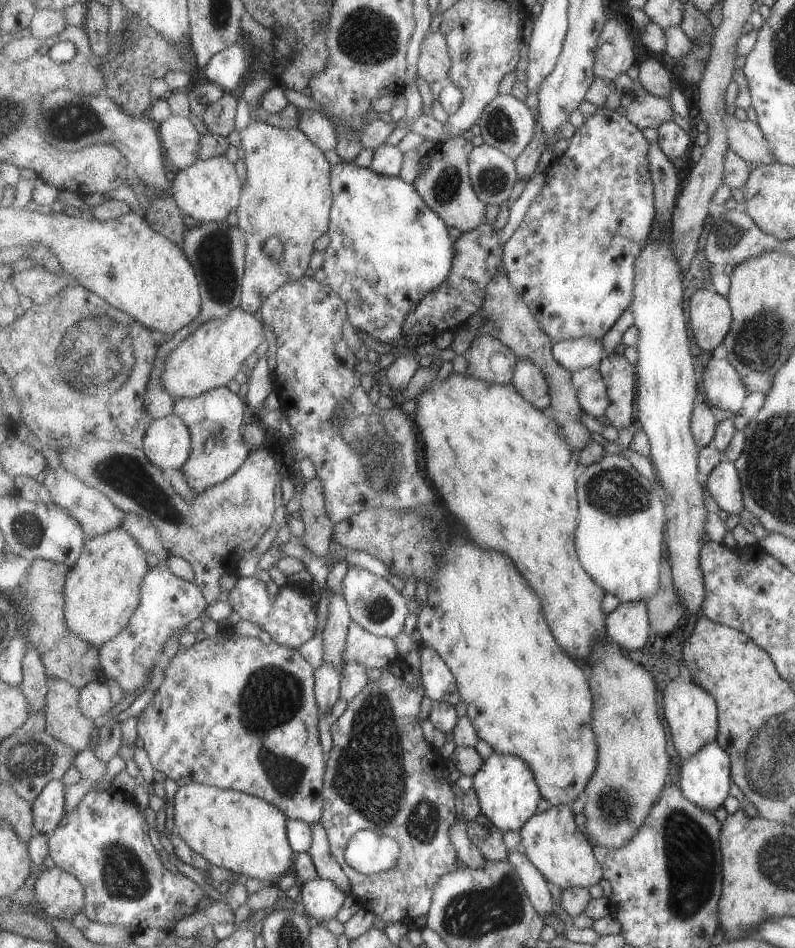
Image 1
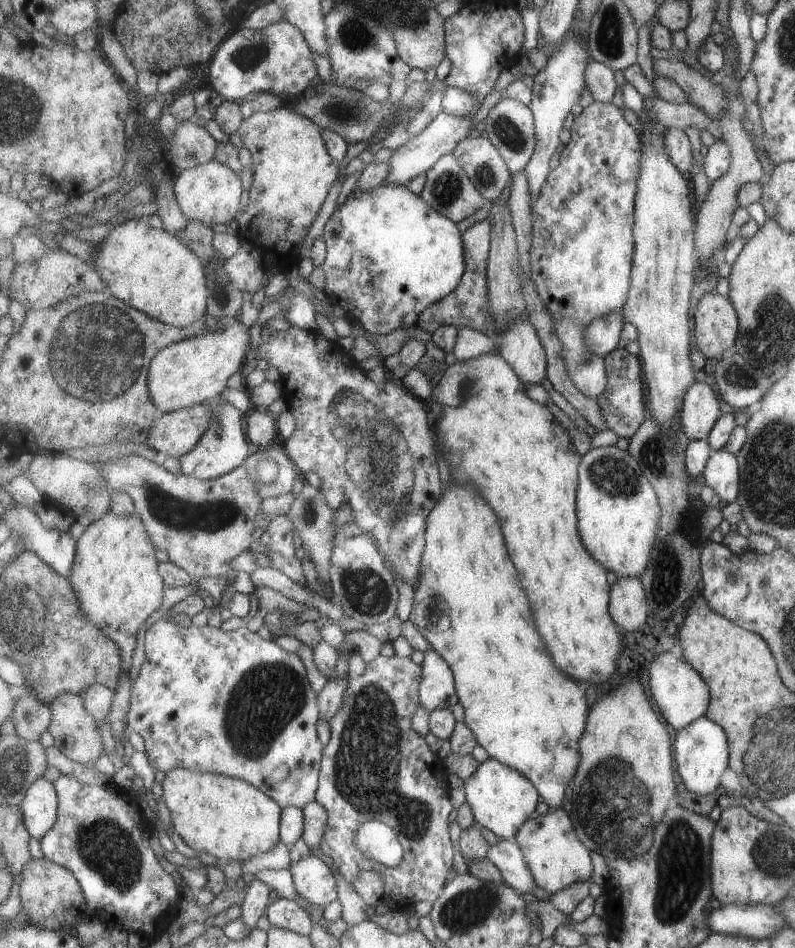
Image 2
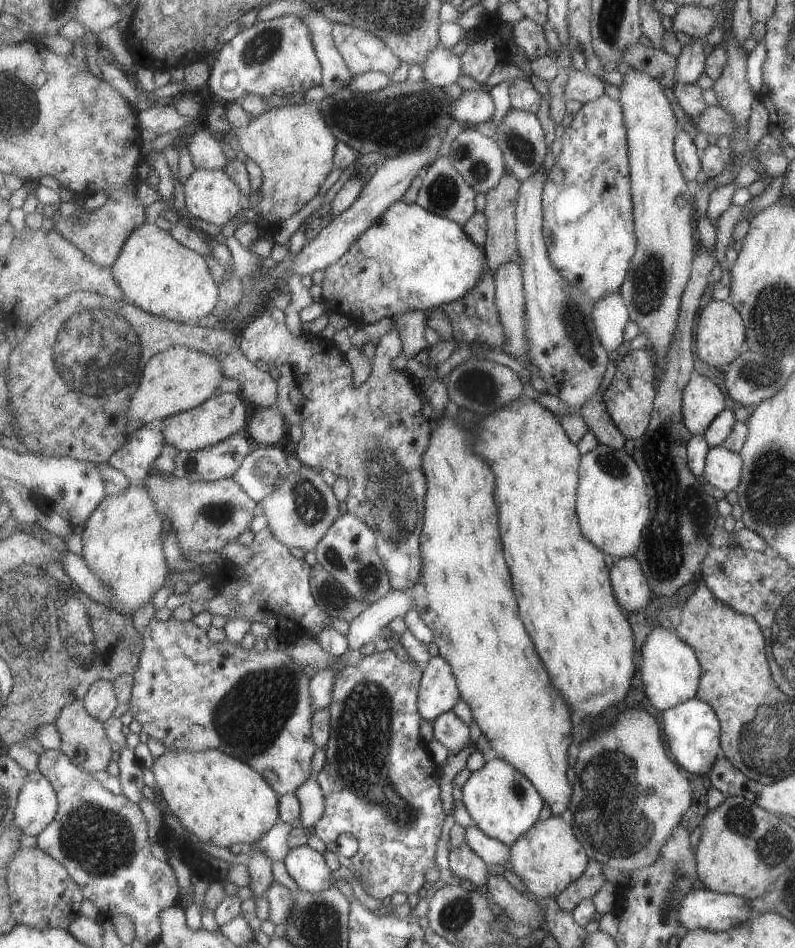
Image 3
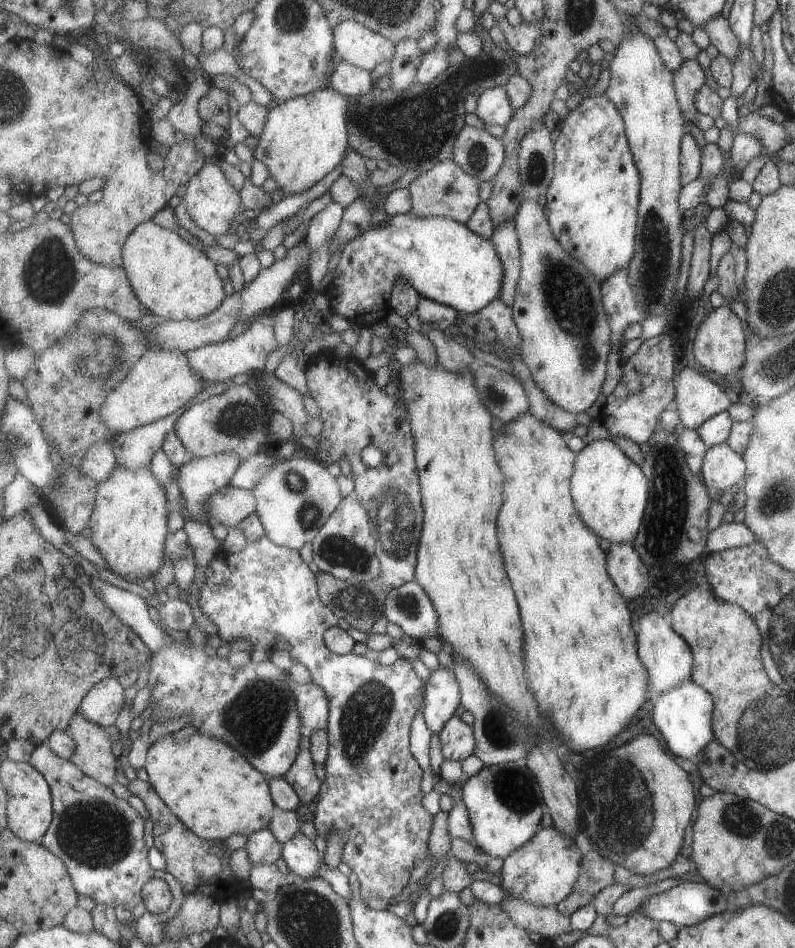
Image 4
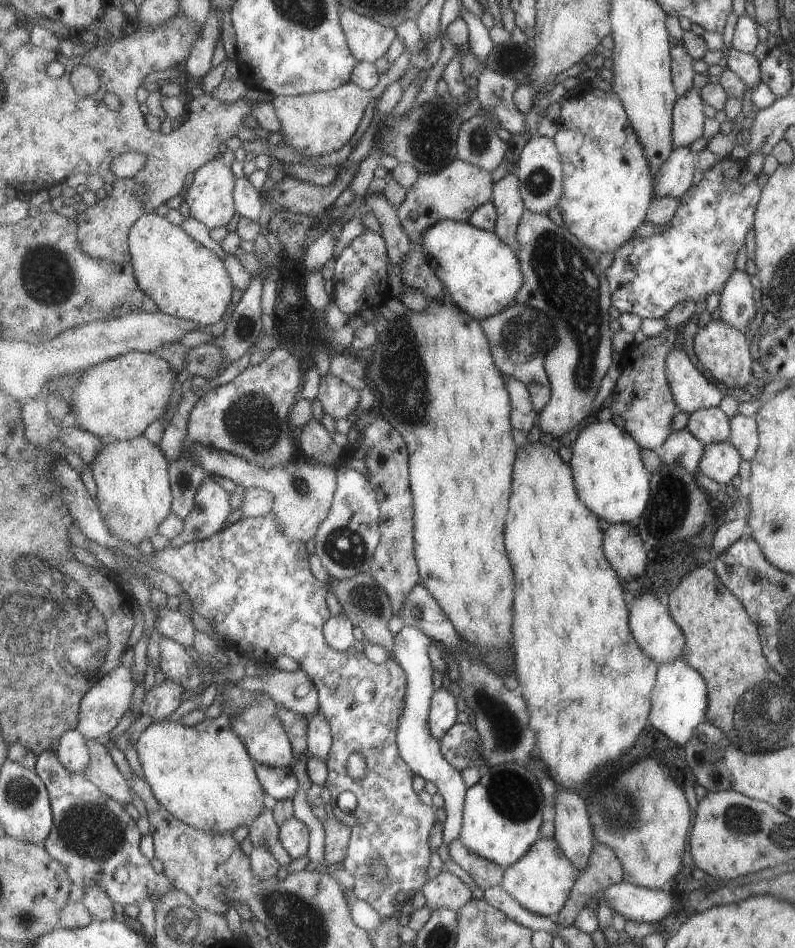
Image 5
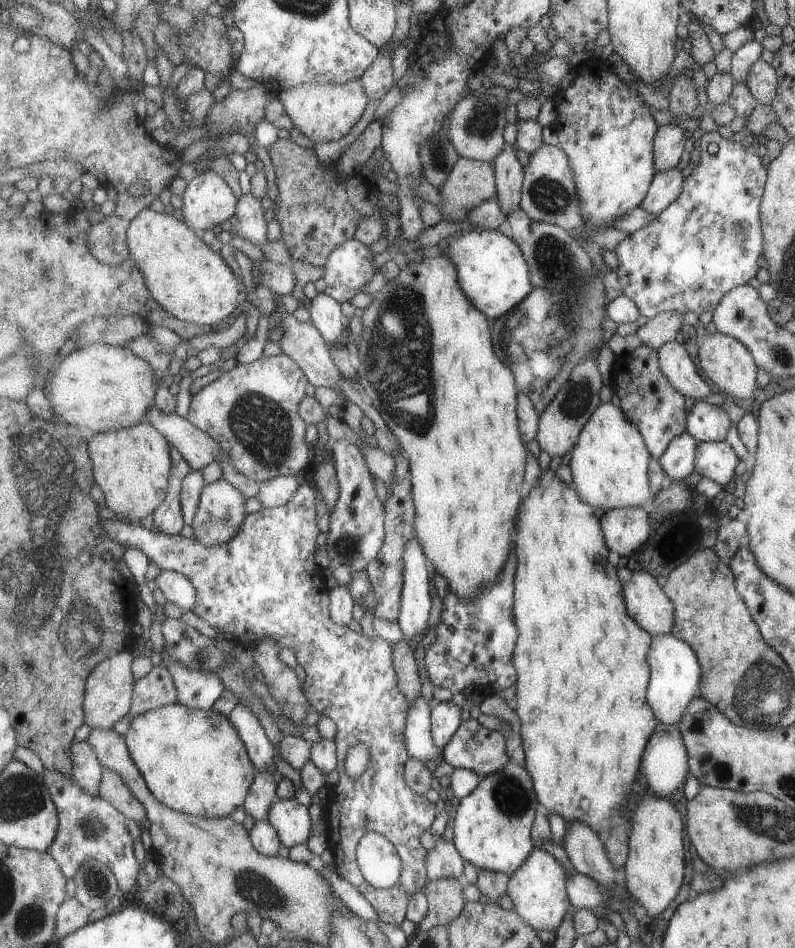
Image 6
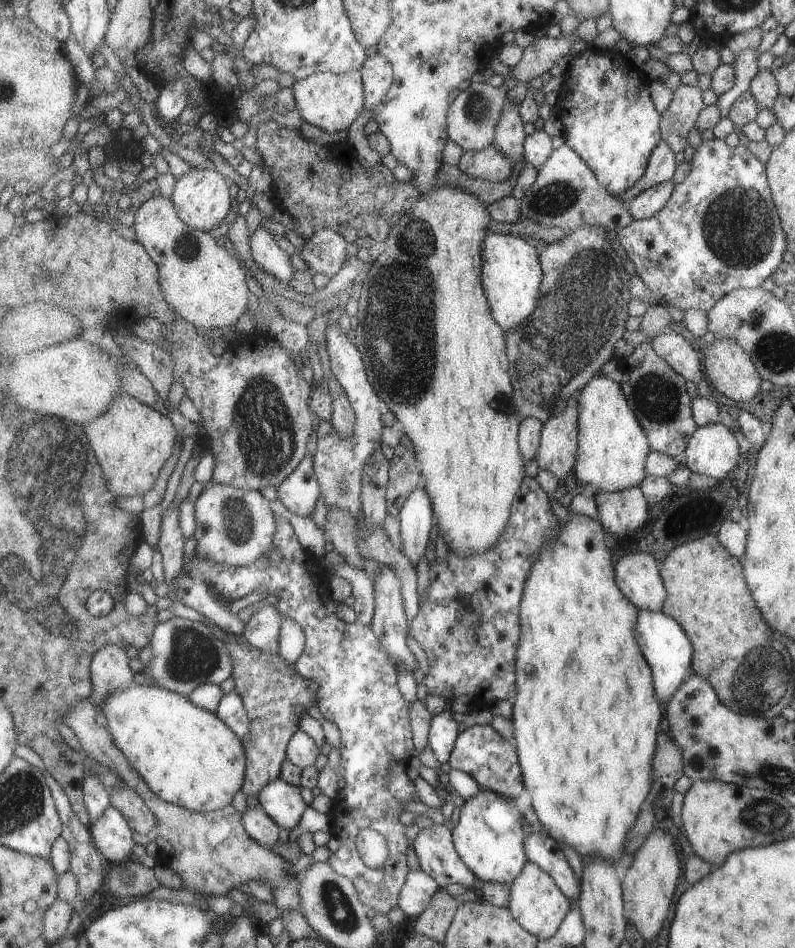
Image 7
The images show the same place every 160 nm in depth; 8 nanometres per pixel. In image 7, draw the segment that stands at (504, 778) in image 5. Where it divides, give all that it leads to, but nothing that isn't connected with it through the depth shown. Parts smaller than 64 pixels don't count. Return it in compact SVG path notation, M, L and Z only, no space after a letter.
M482 790L475 798L460 802L459 822L452 830L459 855L471 871L484 883L501 882L513 884L528 865L525 852L525 832L521 810L513 798L501 796L493 790Z

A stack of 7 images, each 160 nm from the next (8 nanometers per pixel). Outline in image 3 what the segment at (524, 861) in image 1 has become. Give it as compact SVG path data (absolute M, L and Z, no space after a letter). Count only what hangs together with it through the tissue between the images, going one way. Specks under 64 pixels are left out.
M477 825L466 827L466 842L488 865L500 864L504 868L511 866L512 847L489 836Z

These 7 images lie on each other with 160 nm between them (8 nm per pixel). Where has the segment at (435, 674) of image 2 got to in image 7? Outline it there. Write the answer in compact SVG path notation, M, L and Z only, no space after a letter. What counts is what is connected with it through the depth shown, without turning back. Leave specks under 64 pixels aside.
M451 709L444 710L433 718L428 743L440 764L450 763L460 736L458 722L458 716Z

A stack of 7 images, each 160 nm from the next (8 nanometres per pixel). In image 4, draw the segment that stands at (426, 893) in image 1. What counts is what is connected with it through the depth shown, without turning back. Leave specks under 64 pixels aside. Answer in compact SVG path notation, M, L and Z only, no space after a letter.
M250 514L239 526L247 538L247 546L238 553L221 554L215 557L210 563L205 572L205 583L200 592L198 602L200 611L206 618L218 627L221 638L228 642L234 642L236 638L253 637L255 646L269 646L270 650L285 649L291 655L292 661L302 662L311 672L312 680L317 686L320 686L328 696L330 702L330 719L326 731L330 738L330 749L328 759L325 764L325 778L322 781L323 786L320 790L319 802L315 806L315 814L312 817L313 823L317 830L318 837L325 843L329 840L333 833L339 833L344 836L344 845L342 848L342 862L347 864L360 880L362 886L362 897L369 908L376 911L385 911L387 904L391 903L393 898L399 899L401 897L401 890L405 886L411 886L411 872L424 858L427 858L427 842L431 836L431 828L433 828L433 815L425 806L423 806L423 790L421 790L421 782L423 782L423 773L425 771L421 768L420 762L417 760L416 755L411 750L410 736L412 733L412 724L416 717L417 711L422 705L423 680L419 678L419 674L415 672L415 668L409 664L408 660L401 657L391 665L384 666L379 664L376 660L371 660L365 655L358 655L357 653L347 653L340 655L334 653L328 646L325 640L325 633L331 626L341 625L341 621L328 606L321 600L320 590L318 586L317 573L311 572L311 568L307 562L301 558L299 549L290 549L282 547L266 533L264 522L261 520L260 514Z

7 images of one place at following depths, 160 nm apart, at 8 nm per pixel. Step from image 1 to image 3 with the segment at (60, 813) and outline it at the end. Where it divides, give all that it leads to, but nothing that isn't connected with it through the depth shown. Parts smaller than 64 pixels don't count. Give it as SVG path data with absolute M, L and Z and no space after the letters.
M39 770L30 772L18 800L13 829L37 838L55 820L59 807L53 783Z

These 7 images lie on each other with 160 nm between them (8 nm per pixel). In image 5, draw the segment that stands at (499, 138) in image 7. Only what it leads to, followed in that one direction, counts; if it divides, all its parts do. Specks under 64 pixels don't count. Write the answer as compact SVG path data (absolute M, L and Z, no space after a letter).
M517 174L505 175L496 182L492 200L498 210L495 232L518 254L521 248L518 226L527 208Z

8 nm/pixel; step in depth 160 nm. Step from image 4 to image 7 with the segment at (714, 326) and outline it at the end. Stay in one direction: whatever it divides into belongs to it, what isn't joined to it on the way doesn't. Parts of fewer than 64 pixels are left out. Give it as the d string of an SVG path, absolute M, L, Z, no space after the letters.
M716 340L704 354L707 380L719 393L737 403L753 399L761 380L737 342Z

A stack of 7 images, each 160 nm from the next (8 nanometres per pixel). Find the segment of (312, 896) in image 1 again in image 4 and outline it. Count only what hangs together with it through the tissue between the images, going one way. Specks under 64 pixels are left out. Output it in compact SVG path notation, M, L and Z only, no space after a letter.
M302 833L289 839L282 846L282 856L289 868L301 880L315 879L320 876L324 865L324 854L317 850L318 845Z

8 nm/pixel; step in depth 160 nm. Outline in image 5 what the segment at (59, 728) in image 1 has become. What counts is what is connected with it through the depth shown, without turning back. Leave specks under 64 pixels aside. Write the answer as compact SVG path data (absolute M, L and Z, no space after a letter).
M87 739L91 760L82 770L107 796L119 801L123 806L131 803L130 782L123 778L106 743L102 739Z

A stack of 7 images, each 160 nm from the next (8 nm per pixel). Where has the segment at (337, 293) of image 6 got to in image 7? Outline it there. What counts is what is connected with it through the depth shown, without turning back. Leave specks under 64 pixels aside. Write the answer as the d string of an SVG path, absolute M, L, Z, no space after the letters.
M321 229L301 250L301 258L313 270L333 278L351 258L347 240L333 229Z

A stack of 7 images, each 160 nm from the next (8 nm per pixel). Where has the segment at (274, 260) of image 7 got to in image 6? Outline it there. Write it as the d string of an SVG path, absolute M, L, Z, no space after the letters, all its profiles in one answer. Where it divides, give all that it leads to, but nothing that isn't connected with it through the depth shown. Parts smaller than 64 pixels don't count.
M251 192L243 193L238 201L236 216L240 220L238 232L243 240L253 242L255 246L263 248L267 242L267 218L265 218L266 211L261 206L261 200L251 194Z

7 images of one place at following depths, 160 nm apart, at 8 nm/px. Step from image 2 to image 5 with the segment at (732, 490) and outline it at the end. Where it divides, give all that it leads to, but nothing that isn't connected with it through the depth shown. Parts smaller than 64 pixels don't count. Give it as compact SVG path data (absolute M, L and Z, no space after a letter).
M730 441L706 445L700 462L700 471L723 488L730 488L730 482L741 470L740 450Z

